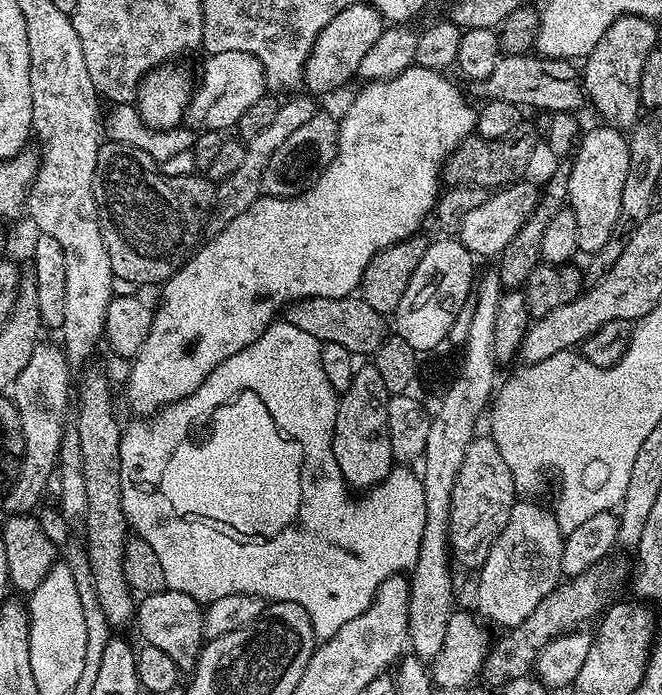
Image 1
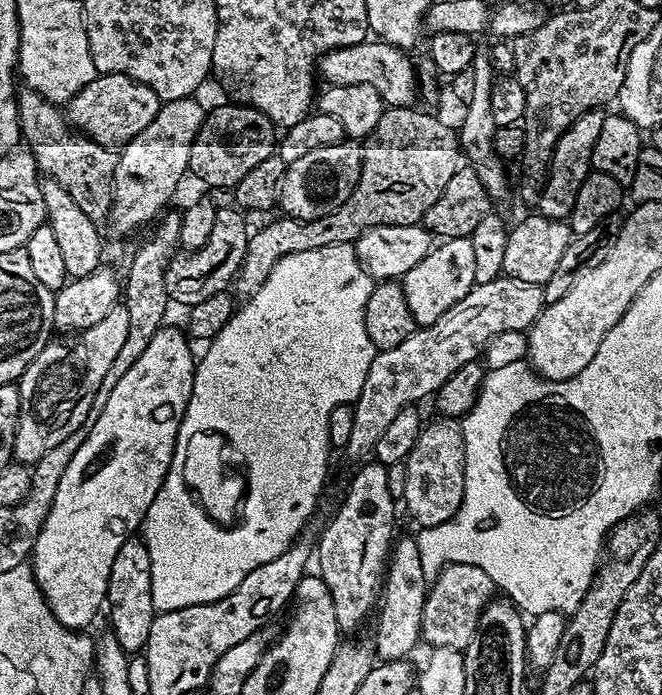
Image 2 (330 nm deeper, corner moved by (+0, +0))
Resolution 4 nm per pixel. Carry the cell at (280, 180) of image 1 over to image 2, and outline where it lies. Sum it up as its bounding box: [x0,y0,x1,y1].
[279,138,363,220]

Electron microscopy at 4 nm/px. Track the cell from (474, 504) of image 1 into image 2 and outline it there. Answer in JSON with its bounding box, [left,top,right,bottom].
[402,418,470,528]

